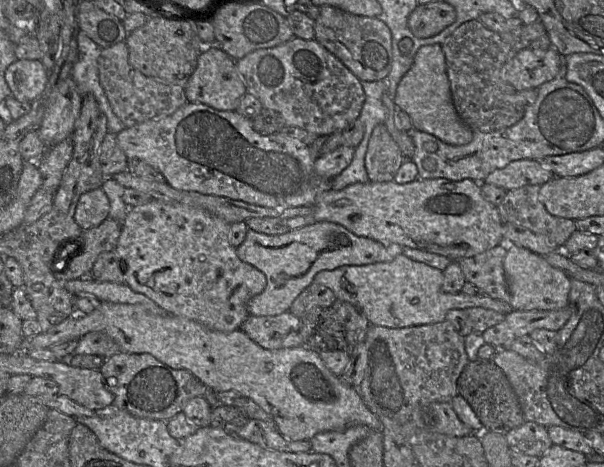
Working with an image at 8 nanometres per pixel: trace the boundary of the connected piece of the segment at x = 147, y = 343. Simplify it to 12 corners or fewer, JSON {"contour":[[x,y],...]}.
{"contour":[[101,302],[27,349],[103,332],[258,404],[292,441],[382,424],[310,347],[265,349]]}

